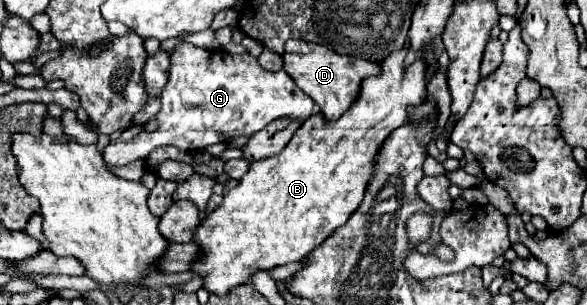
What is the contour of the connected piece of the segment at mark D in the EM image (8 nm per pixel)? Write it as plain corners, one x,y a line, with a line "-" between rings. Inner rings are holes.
292,39
286,45
284,71
294,79
294,83
308,97
312,97
312,101
318,105
318,109
326,117
326,121
336,121
358,99
362,81
368,79
368,77
380,75
380,65
366,61
366,59
338,55
338,53
330,51
328,47
320,47
320,45
312,45
312,43
306,43
306,41

